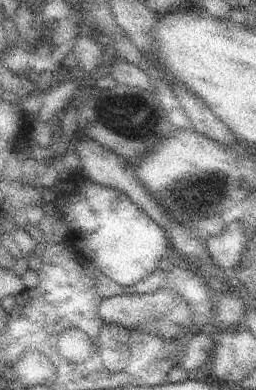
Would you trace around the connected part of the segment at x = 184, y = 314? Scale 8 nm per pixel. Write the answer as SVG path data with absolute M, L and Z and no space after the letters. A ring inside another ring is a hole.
M166 289L143 295L133 291L131 294L102 299L99 312L103 322L106 324L119 324L126 330L138 330L142 334L153 334L164 338L164 340L184 338L186 328L192 322L192 314L190 314L190 308L188 308L186 300L180 298L176 292Z

